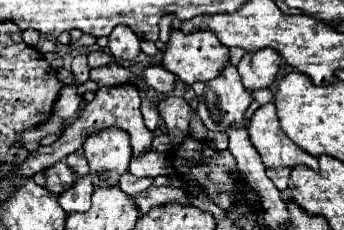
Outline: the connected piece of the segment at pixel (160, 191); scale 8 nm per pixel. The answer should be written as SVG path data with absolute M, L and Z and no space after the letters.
M151 185L149 189L141 191L135 197L135 203L137 203L141 213L149 213L149 209L153 209L155 205L165 205L165 203L171 203L171 201L191 205L187 194L182 189L175 189L175 187L155 187L155 185Z

